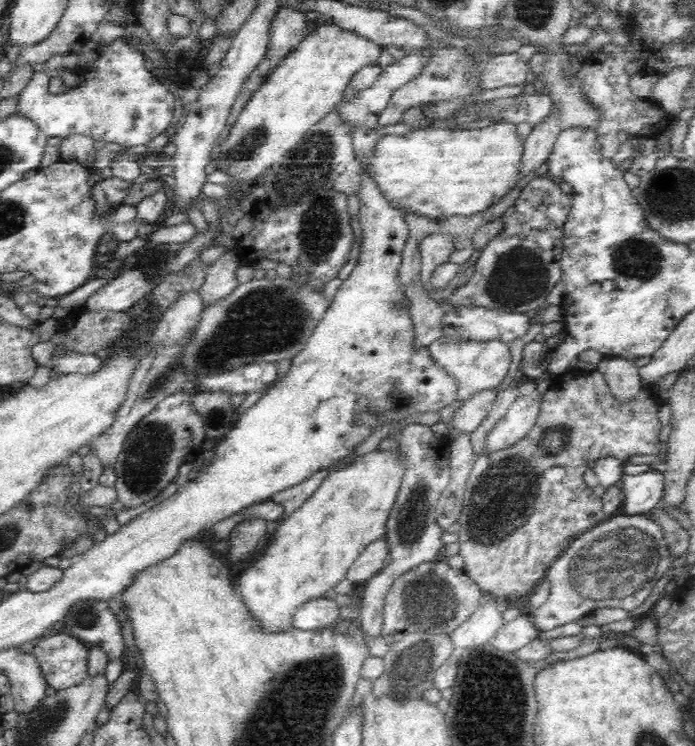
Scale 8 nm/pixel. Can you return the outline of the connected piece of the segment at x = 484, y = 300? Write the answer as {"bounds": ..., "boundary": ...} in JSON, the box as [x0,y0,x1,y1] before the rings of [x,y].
{"bounds":[445,176,571,314],"boundary":[[[536,176],[530,181],[514,202],[504,212],[508,226],[500,234],[491,238],[484,246],[476,262],[476,272],[464,286],[454,289],[445,301],[446,306],[460,314],[462,310],[483,308],[490,312],[526,313],[539,310],[548,300],[548,294],[554,285],[561,280],[561,252],[563,249],[564,223],[571,210],[571,198],[562,192],[559,185],[549,177]]]}

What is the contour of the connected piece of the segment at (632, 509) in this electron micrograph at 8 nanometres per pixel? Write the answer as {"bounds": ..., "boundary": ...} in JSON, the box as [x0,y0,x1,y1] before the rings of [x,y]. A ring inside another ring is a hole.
{"bounds":[621,467,664,515],"boundary":[[[660,467],[648,469],[633,476],[622,476],[621,489],[625,502],[626,515],[647,514],[658,504],[664,492],[663,472]]]}

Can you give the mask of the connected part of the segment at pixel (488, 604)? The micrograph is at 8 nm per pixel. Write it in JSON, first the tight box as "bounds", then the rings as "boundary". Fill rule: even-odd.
{"bounds":[451,591,503,651],"boundary":[[[490,591],[480,592],[475,598],[472,614],[463,624],[458,624],[451,631],[456,651],[493,638],[503,624],[503,613],[498,608],[499,600],[498,596]]]}

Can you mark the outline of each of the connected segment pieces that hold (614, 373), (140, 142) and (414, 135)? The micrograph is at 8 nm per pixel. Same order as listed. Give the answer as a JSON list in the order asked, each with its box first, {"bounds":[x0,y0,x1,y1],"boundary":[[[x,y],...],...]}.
[{"bounds":[596,354,640,399],"boundary":[[[613,354],[602,355],[596,368],[622,399],[631,397],[640,388],[639,367],[631,360]]]},{"bounds":[15,40,176,148],"boundary":[[[115,40],[110,44],[110,48],[106,49],[106,52],[97,58],[93,64],[88,68],[78,71],[83,78],[82,84],[75,88],[69,89],[66,94],[54,94],[49,89],[49,79],[47,78],[47,73],[44,72],[33,72],[32,76],[28,78],[28,82],[24,85],[20,92],[15,96],[15,114],[24,120],[29,120],[32,124],[35,124],[38,130],[44,132],[47,137],[62,137],[70,132],[90,132],[97,140],[104,140],[110,143],[117,143],[122,145],[124,148],[130,148],[134,146],[144,146],[149,143],[152,139],[156,138],[162,132],[166,130],[170,125],[170,122],[174,120],[176,116],[176,95],[170,93],[166,88],[159,83],[156,83],[156,80],[153,80],[150,77],[150,73],[146,70],[143,62],[143,55],[139,52],[138,49],[132,49],[127,46],[127,41],[125,40]]]},{"bounds":[374,121,526,217],"boundary":[[[519,121],[510,122],[500,122],[495,124],[486,124],[486,126],[480,126],[480,128],[468,128],[468,130],[462,130],[462,128],[430,128],[427,130],[416,130],[409,133],[406,136],[384,136],[381,144],[379,145],[378,156],[374,160],[374,171],[376,171],[376,177],[382,185],[382,189],[386,191],[388,199],[392,201],[392,204],[402,203],[406,207],[412,207],[430,217],[442,217],[454,214],[460,214],[468,217],[471,214],[476,214],[477,212],[482,212],[489,206],[498,202],[503,196],[506,196],[510,190],[512,190],[520,179],[526,174],[526,165],[524,165],[524,151],[525,151],[525,141],[524,134],[518,130],[517,123]]]}]

